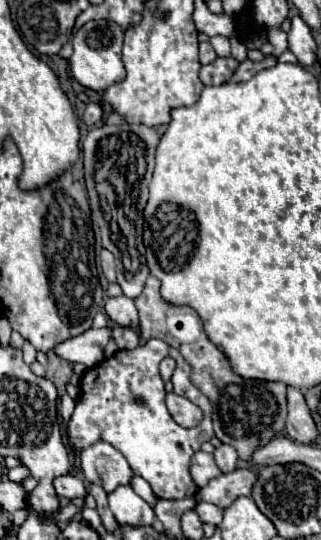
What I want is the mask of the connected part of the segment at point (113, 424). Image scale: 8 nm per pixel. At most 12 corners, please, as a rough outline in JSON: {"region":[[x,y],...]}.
{"region":[[164,340],[88,368],[68,442],[124,454],[156,498],[196,494],[188,462],[212,440],[164,404]]}

